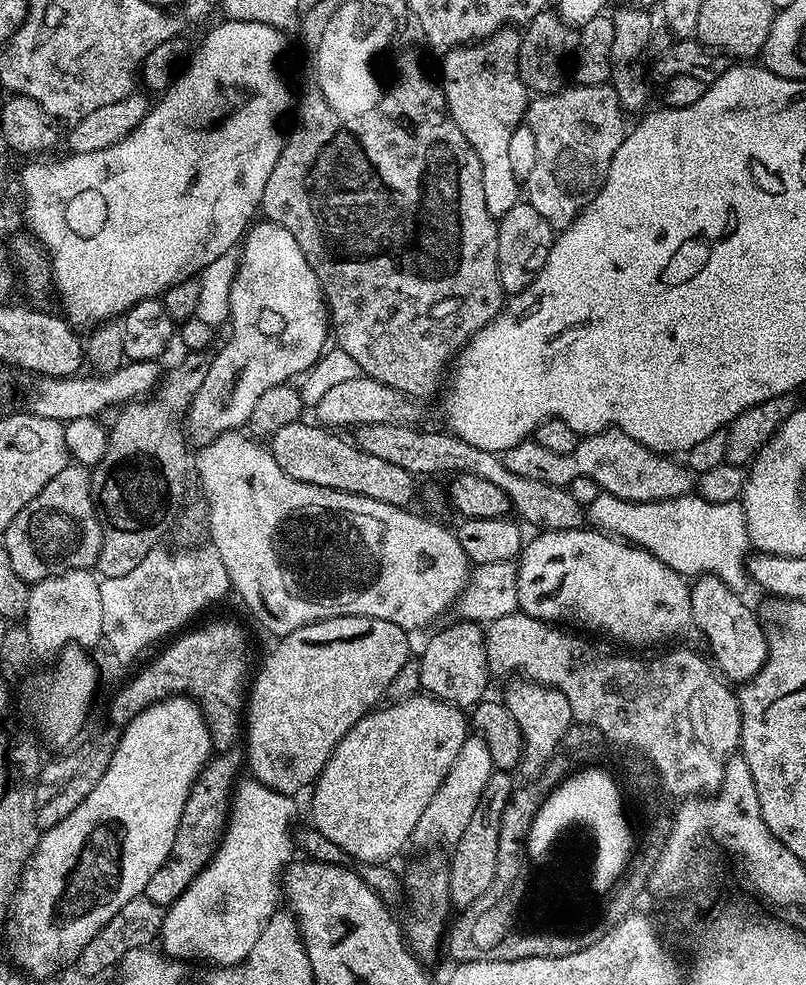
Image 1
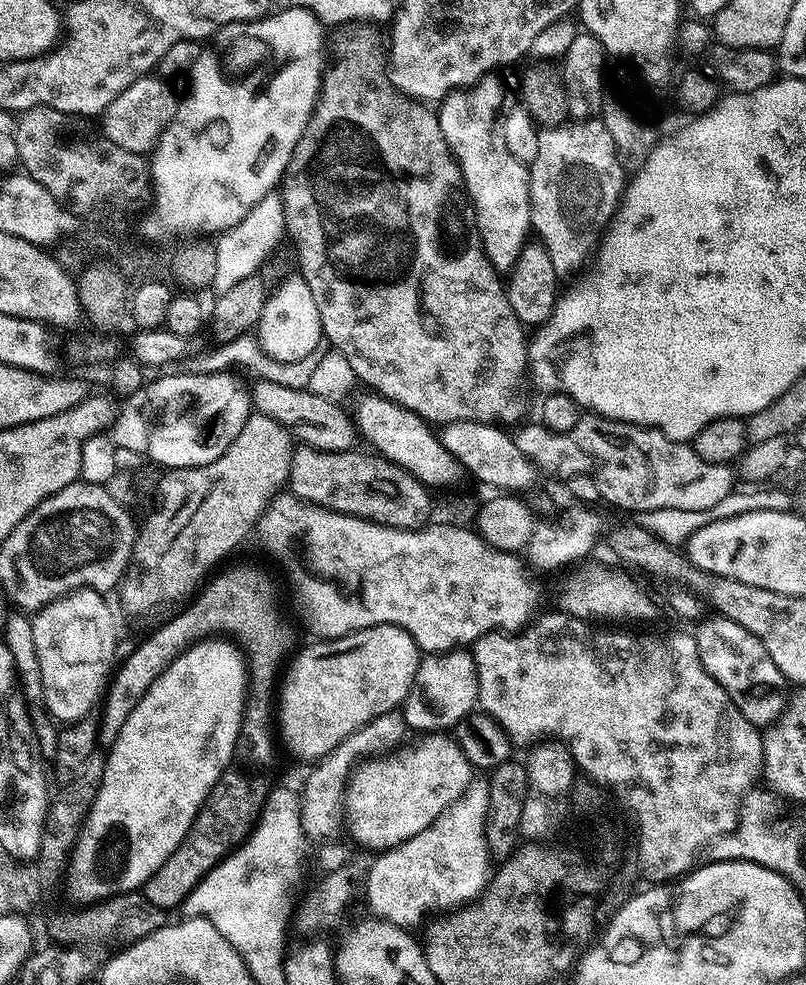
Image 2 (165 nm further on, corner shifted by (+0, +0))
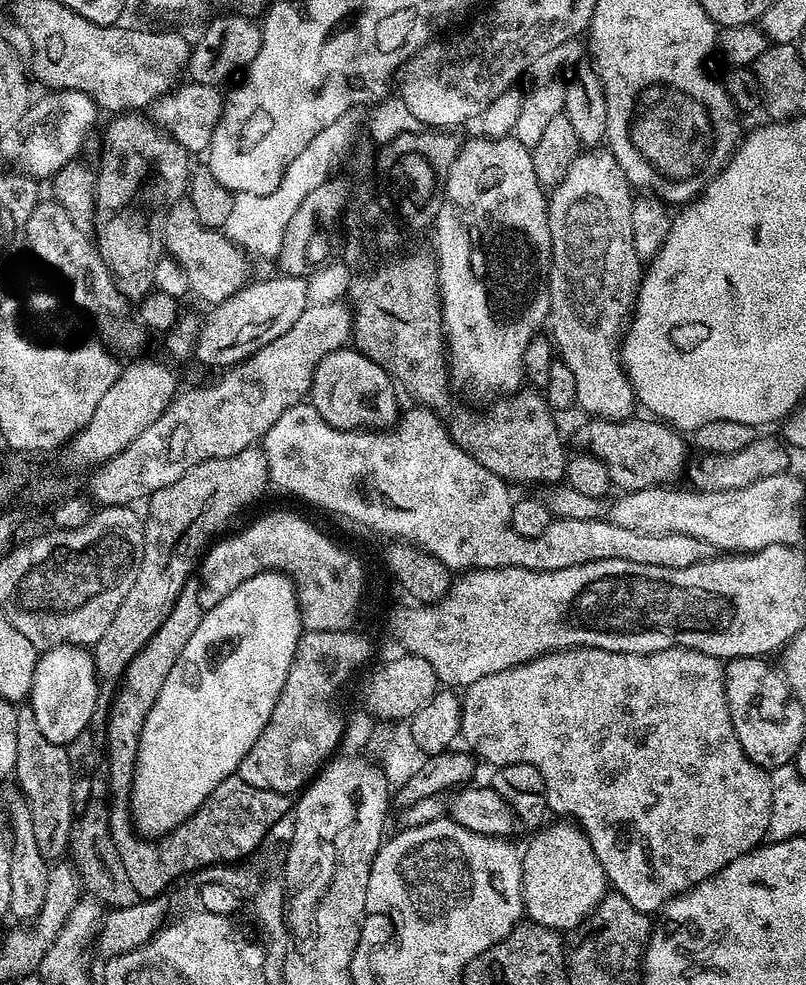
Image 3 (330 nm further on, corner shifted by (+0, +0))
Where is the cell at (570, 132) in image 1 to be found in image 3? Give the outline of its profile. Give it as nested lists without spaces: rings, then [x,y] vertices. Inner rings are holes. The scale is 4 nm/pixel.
[[[600,150],[581,151],[547,197],[552,256],[548,260],[546,328],[559,359],[570,366],[570,374],[574,374],[579,411],[589,412],[589,417],[601,420],[627,420],[638,408],[638,401],[636,391],[624,373],[624,365],[620,363],[619,347],[642,275],[642,262],[636,257],[634,230],[630,230],[634,199],[630,185],[621,175],[611,152],[596,151]]]

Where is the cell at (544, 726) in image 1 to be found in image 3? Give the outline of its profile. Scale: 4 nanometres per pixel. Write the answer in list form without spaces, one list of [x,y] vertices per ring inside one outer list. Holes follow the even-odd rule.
[[[560,818],[557,824],[548,822],[522,848],[522,898],[527,919],[533,924],[565,930],[585,923],[596,911],[598,902],[609,891],[604,867],[598,862],[588,841],[588,835],[579,824]]]

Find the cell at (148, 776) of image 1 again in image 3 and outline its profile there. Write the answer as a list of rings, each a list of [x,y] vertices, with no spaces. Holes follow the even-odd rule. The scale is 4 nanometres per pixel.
[[[275,570],[259,572],[254,578],[242,582],[226,598],[222,598],[216,606],[205,611],[200,617],[198,626],[190,634],[190,642],[182,646],[182,654],[176,656],[174,666],[170,666],[170,674],[166,674],[166,682],[162,682],[162,688],[158,690],[158,696],[154,698],[154,704],[144,719],[142,734],[138,738],[138,754],[136,755],[136,769],[132,775],[132,794],[128,798],[128,807],[132,817],[133,825],[137,833],[148,838],[159,838],[168,832],[173,831],[180,823],[186,822],[202,806],[204,799],[214,791],[219,784],[237,771],[239,764],[258,742],[258,734],[266,726],[270,714],[274,710],[274,702],[282,690],[282,682],[286,680],[286,674],[292,665],[293,658],[296,657],[296,647],[300,644],[302,635],[302,617],[300,615],[300,605],[297,599],[296,585],[293,584],[291,575]]]

